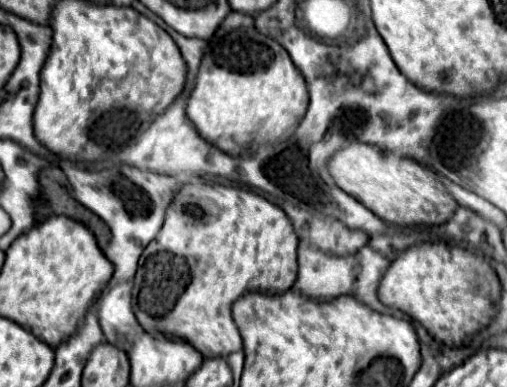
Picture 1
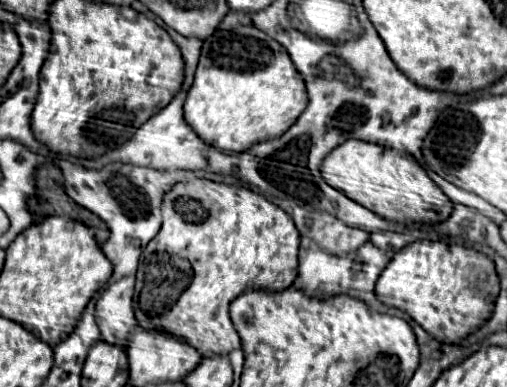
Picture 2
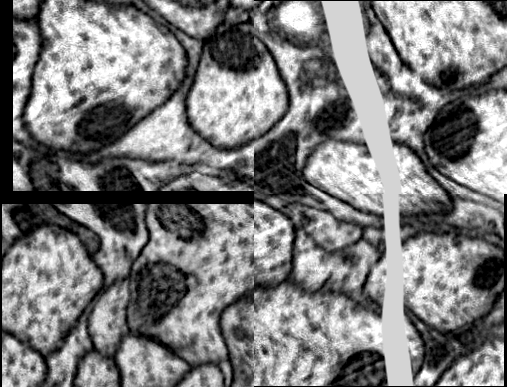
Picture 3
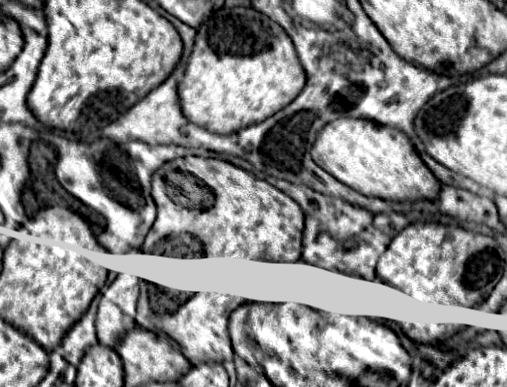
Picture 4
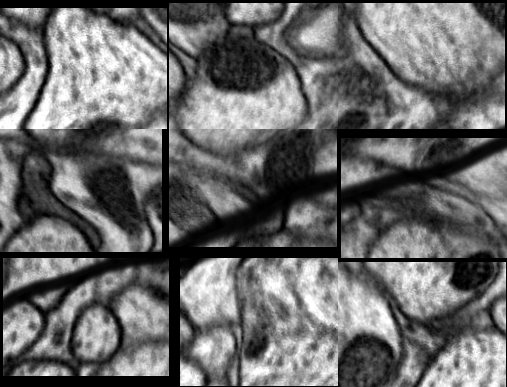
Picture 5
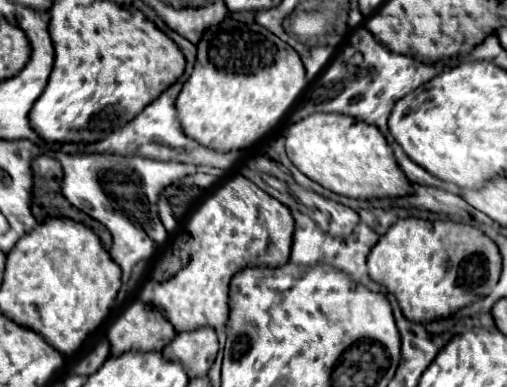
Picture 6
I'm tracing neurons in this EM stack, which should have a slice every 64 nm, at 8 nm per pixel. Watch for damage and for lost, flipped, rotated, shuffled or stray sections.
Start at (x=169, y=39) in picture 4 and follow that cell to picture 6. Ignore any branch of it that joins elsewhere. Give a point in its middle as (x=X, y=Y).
(x=110, y=59)

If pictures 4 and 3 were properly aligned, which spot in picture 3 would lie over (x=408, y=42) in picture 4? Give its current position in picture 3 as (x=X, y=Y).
(x=413, y=48)

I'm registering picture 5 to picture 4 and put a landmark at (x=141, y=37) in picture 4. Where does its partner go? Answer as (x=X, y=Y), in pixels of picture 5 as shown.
(x=143, y=71)

